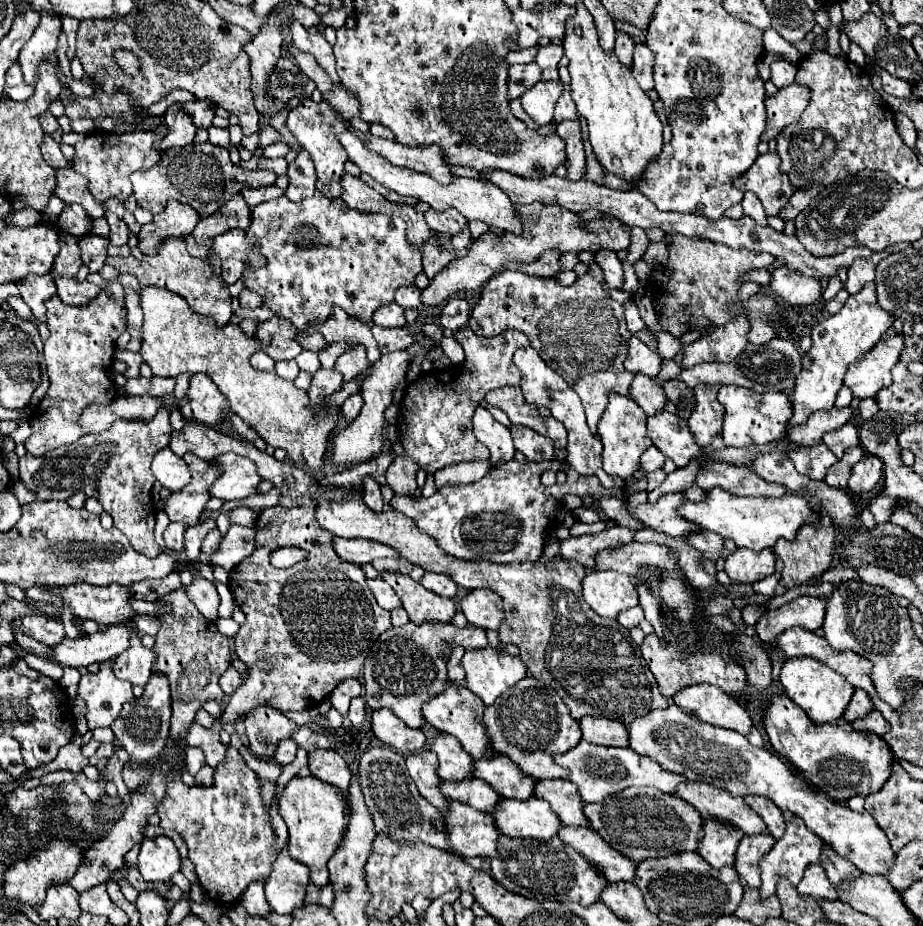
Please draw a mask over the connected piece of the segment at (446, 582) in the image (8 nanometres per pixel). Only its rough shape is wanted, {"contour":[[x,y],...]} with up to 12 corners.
{"contour":[[426,573],[420,579],[426,589],[454,599],[458,585],[448,575]]}

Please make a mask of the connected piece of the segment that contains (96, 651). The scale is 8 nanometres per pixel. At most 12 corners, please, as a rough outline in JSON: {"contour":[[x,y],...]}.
{"contour":[[112,625],[54,647],[56,663],[86,667],[128,649],[132,625]]}

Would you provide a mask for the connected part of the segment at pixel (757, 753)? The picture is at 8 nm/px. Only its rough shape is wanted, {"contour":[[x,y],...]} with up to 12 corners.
{"contour":[[670,703],[628,747],[804,819],[860,871],[894,851],[868,811],[816,793],[776,755]]}

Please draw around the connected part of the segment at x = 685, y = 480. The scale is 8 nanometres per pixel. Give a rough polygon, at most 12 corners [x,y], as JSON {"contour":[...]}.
{"contour":[[700,457],[670,473],[648,493],[654,503],[662,493],[684,491],[696,481]]}

